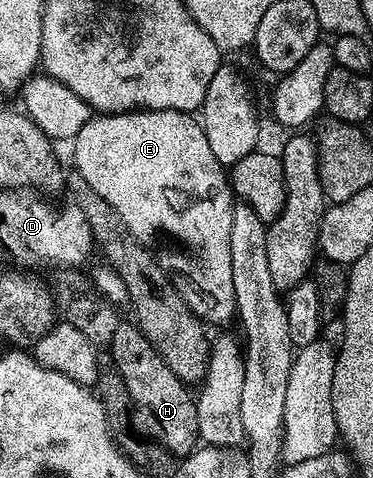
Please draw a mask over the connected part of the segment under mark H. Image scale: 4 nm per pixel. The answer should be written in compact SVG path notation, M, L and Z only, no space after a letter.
M133 321L118 322L108 339L110 345L110 358L113 369L117 370L122 378L122 390L130 397L130 422L134 425L133 433L159 446L165 446L171 452L189 451L199 437L197 428L197 406L195 395L189 394L187 383L180 381L168 368L168 364L159 356L152 343L142 335L141 330Z

